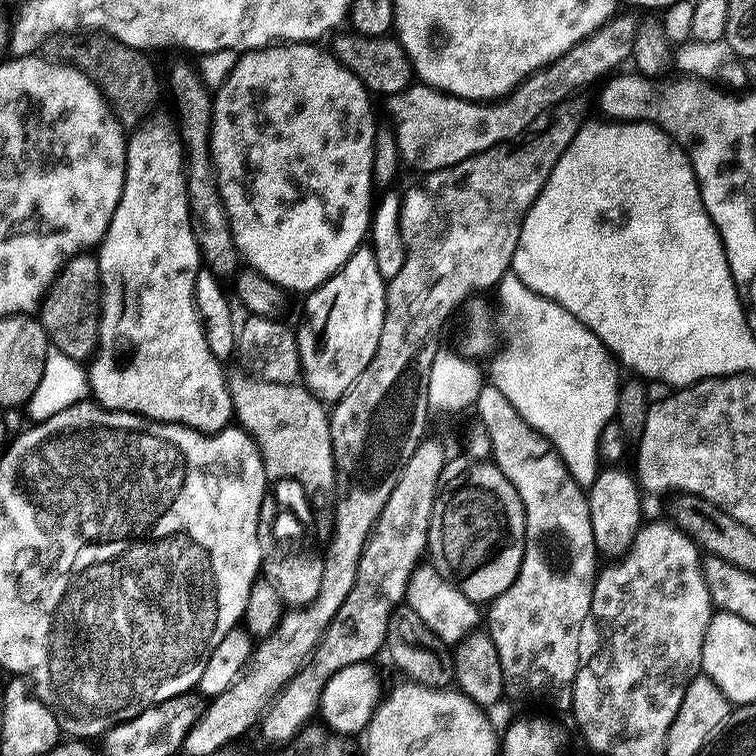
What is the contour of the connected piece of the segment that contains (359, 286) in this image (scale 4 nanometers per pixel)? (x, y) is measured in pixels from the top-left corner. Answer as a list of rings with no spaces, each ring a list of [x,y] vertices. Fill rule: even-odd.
[[[361,246],[355,254],[333,274],[325,284],[307,293],[304,304],[304,325],[296,332],[302,384],[321,402],[341,400],[346,390],[370,366],[374,350],[378,350],[378,338],[382,334],[384,321],[384,294],[386,282],[378,274],[378,266],[372,257],[371,247]]]

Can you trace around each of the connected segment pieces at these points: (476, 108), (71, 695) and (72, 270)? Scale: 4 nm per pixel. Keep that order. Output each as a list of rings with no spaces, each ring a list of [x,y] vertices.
[[[619,16],[596,29],[587,40],[576,44],[547,68],[532,73],[499,102],[463,100],[460,96],[449,96],[438,88],[429,88],[423,82],[413,83],[402,92],[391,93],[387,97],[388,112],[392,115],[391,131],[401,161],[407,167],[409,164],[412,168],[421,168],[424,174],[431,174],[461,164],[464,159],[501,142],[512,142],[523,137],[523,132],[544,111],[547,113],[555,109],[557,104],[563,104],[573,94],[579,93],[576,92],[579,88],[586,87],[606,72],[613,73],[618,64],[631,57],[638,20],[637,17]]]
[[[172,528],[172,532],[156,532],[156,536],[152,536],[152,532],[144,532],[144,536],[124,536],[124,540],[120,540],[120,548],[116,548],[112,556],[104,556],[104,560],[88,560],[84,568],[72,568],[72,572],[68,572],[68,580],[64,580],[64,588],[60,588],[60,596],[56,596],[56,604],[52,604],[52,612],[48,612],[48,636],[44,636],[48,700],[44,705],[54,714],[65,737],[103,737],[114,726],[125,724],[147,708],[191,693],[199,685],[206,662],[210,662],[222,638],[226,638],[226,634],[220,632],[220,576],[216,576],[216,556],[212,556],[212,548],[208,548],[208,544],[200,544],[192,528]]]
[[[81,254],[71,257],[63,265],[62,271],[64,274],[61,278],[59,275],[58,283],[45,295],[38,319],[48,333],[49,341],[54,342],[62,354],[88,362],[95,357],[100,343],[100,265],[95,255]]]

